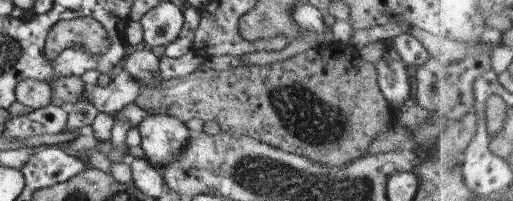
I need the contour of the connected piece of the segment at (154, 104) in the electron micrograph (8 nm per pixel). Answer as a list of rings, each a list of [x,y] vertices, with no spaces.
[[[334,39],[328,45],[310,46],[301,54],[295,55],[291,59],[281,61],[280,63],[271,63],[270,65],[242,65],[226,71],[218,71],[214,69],[199,69],[183,79],[172,80],[169,83],[164,83],[159,88],[145,88],[141,90],[136,98],[136,103],[144,108],[149,115],[171,115],[177,117],[183,123],[187,123],[192,118],[199,118],[204,123],[207,121],[215,121],[219,123],[223,133],[228,133],[234,137],[249,137],[257,139],[269,146],[284,150],[285,152],[296,153],[302,157],[312,161],[317,161],[317,164],[327,165],[329,168],[341,168],[365,155],[369,155],[368,148],[374,139],[381,134],[389,124],[394,122],[392,108],[381,92],[378,83],[378,74],[376,66],[365,64],[361,57],[357,55],[357,50],[351,44],[342,45],[335,42]]]

